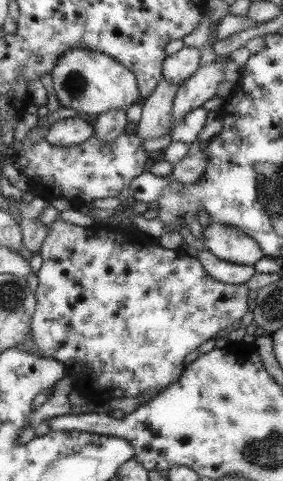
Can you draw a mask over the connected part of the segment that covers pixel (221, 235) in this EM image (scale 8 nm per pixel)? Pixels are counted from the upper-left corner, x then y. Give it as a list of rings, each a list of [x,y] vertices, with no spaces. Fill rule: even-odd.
[[[211,222],[202,228],[203,246],[218,259],[252,266],[263,256],[259,245],[232,226]]]

